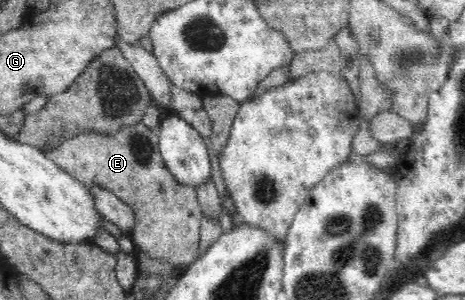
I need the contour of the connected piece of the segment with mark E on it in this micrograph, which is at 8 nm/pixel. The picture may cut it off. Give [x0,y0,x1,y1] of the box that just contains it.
[45,121,203,268]

